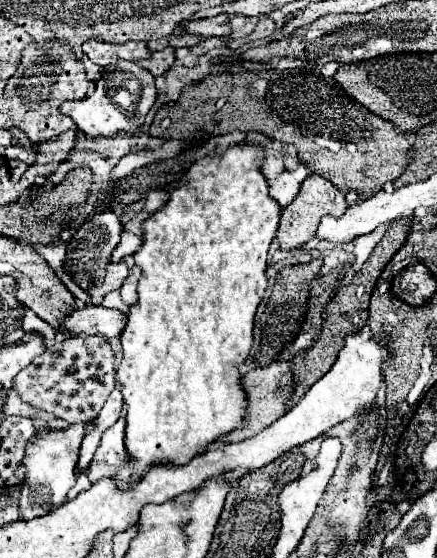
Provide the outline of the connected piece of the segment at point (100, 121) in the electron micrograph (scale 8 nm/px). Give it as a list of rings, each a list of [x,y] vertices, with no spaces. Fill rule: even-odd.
[[[144,68],[134,70],[134,74],[138,74],[138,78],[142,78],[142,98],[138,98],[138,102],[134,102],[132,94],[124,96],[124,100],[118,106],[94,106],[94,102],[82,102],[82,106],[62,106],[62,114],[68,114],[78,130],[82,130],[88,136],[114,136],[120,130],[132,132],[136,128],[140,128],[144,124],[144,118],[148,114],[148,110],[152,108],[154,100],[156,100],[156,86],[154,86],[154,76],[150,76],[150,72],[146,72]]]

